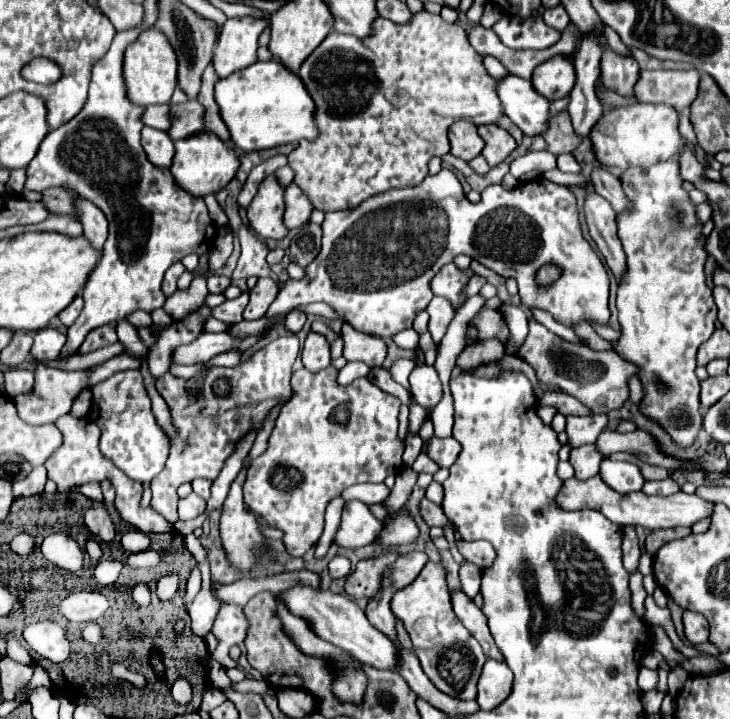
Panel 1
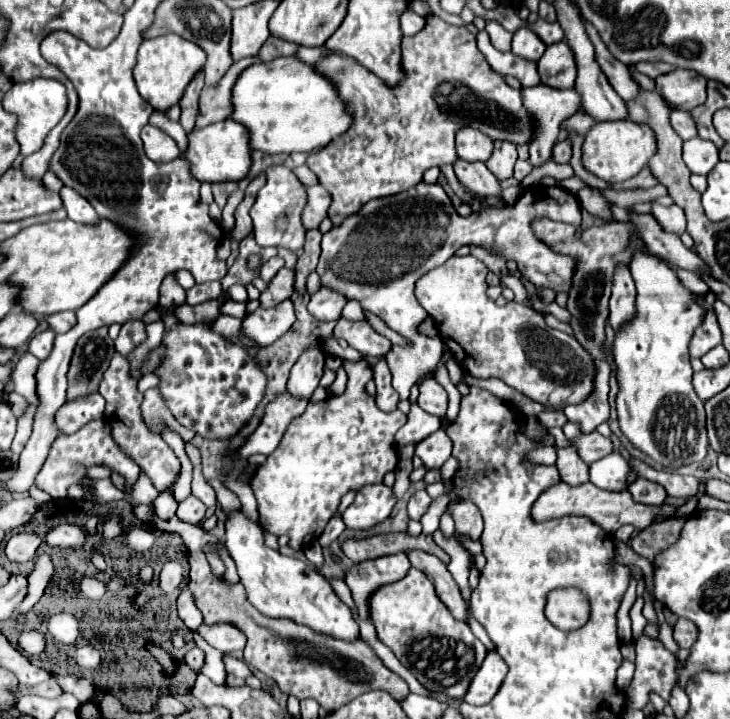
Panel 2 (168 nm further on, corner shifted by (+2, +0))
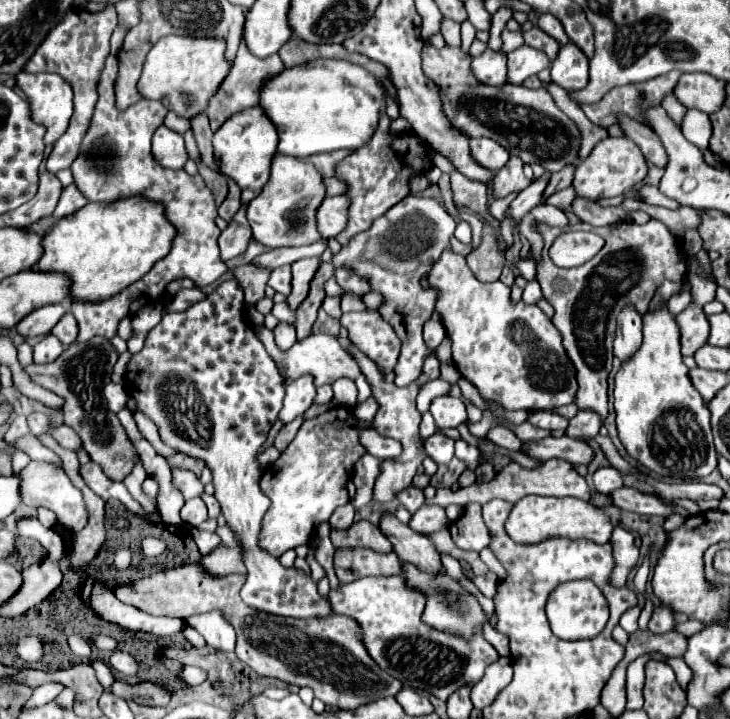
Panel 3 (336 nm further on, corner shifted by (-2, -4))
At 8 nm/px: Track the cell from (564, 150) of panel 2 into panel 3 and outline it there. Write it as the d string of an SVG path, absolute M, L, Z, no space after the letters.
M569 164L565 170L555 172L555 174L551 176L551 182L549 182L547 190L545 190L545 198L547 198L549 194L561 190L561 188L567 188L567 186L571 184L571 180L573 180L573 172L575 172L575 166L573 166L573 164Z

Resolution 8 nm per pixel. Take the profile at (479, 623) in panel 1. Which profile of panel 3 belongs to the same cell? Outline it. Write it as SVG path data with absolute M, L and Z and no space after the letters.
M395 516L381 518L381 532L389 538L389 542L393 544L393 552L403 562L411 562L421 572L427 572L427 574L437 574L443 570L441 556L435 550L435 546L431 546L431 542L425 536L401 524Z

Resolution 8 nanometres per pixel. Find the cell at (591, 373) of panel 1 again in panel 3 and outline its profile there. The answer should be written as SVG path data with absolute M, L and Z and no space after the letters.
M445 250L439 262L429 272L429 288L439 290L435 312L441 316L441 322L451 336L453 342L453 362L463 378L467 378L473 386L477 386L479 394L487 400L495 400L499 404L521 404L521 406L505 406L507 410L537 410L539 406L565 406L575 402L577 394L577 370L563 348L561 332L553 326L553 322L537 308L527 306L523 302L509 302L509 288L505 284L479 282L469 270L463 256Z

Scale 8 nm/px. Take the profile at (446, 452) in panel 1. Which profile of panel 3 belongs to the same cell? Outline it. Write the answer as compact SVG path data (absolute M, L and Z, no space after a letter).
M437 432L425 440L425 452L435 464L449 464L453 458L453 444L455 440Z

